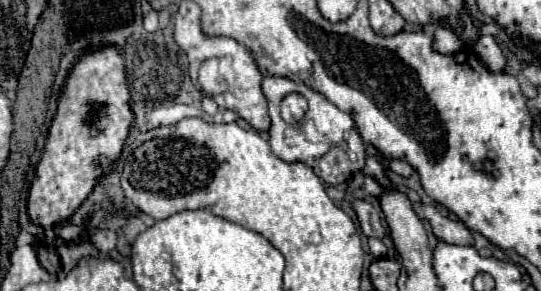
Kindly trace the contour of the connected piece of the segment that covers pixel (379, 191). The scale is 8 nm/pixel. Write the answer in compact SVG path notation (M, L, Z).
M365 177L365 183L363 183L363 187L365 187L365 191L369 193L369 195L373 195L373 197L381 197L383 195L383 191L385 191L385 187L375 179L375 177Z

